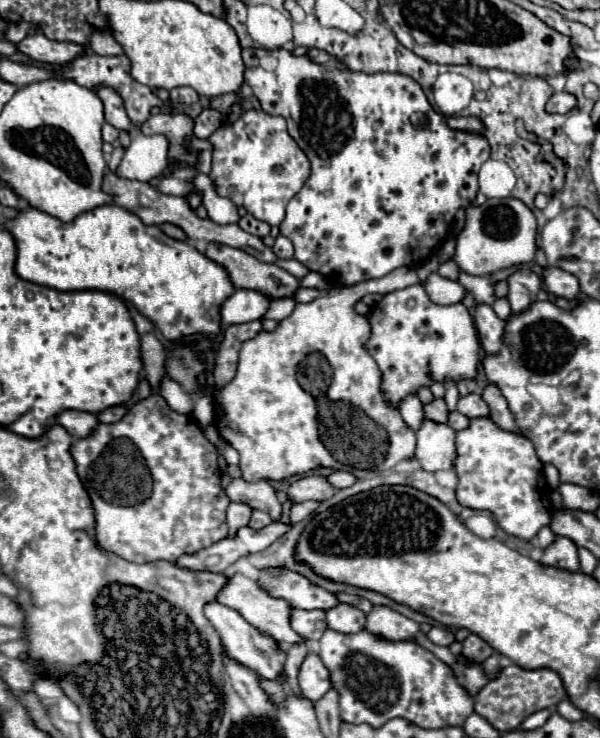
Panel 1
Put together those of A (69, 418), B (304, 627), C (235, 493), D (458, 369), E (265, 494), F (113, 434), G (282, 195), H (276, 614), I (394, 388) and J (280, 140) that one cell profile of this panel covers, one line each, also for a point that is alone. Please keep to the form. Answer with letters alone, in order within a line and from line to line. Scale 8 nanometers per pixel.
A
B
C E
D I
F
G J
H

